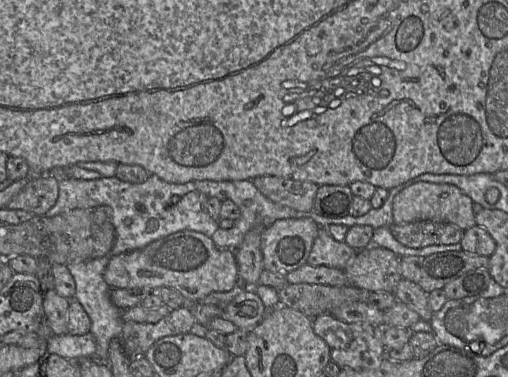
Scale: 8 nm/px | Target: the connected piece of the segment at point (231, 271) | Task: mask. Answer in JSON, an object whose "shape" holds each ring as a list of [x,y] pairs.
{"shape":[[[183,230],[160,238],[142,249],[109,256],[103,277],[111,288],[172,288],[188,301],[199,303],[214,292],[228,292],[239,284],[234,250],[219,248],[213,239],[193,230]]]}

